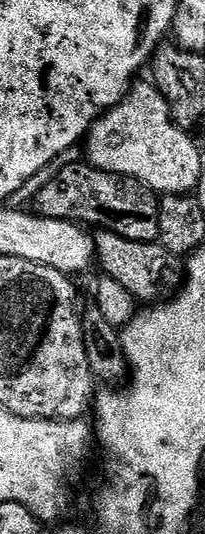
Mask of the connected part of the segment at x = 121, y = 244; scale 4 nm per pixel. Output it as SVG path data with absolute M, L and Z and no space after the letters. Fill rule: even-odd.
M107 229L95 232L93 239L97 268L102 268L101 272L105 276L116 279L116 283L121 283L126 290L132 291L135 302L161 302L175 288L175 262L163 245L148 241L124 239L124 235L116 235ZM170 288L172 289L169 291Z

